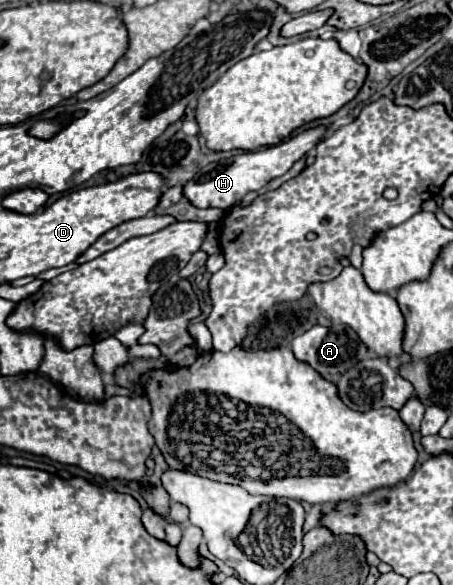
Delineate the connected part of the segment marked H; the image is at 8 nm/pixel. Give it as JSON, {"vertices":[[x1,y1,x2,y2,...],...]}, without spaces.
{"vertices":[[314,127,308,129,296,137,290,137,274,147,266,147,262,151,250,151,250,153,240,153,228,159,222,159,220,163,210,163,204,167,204,173,196,179,190,179,184,185,184,197,200,209,206,207,218,207,222,211,230,209,232,205,236,205,238,201,242,201,242,197,250,191,260,191,270,179,284,175,298,159,304,157,304,153,308,153,310,149,316,147,316,143,324,137,326,127]]}

